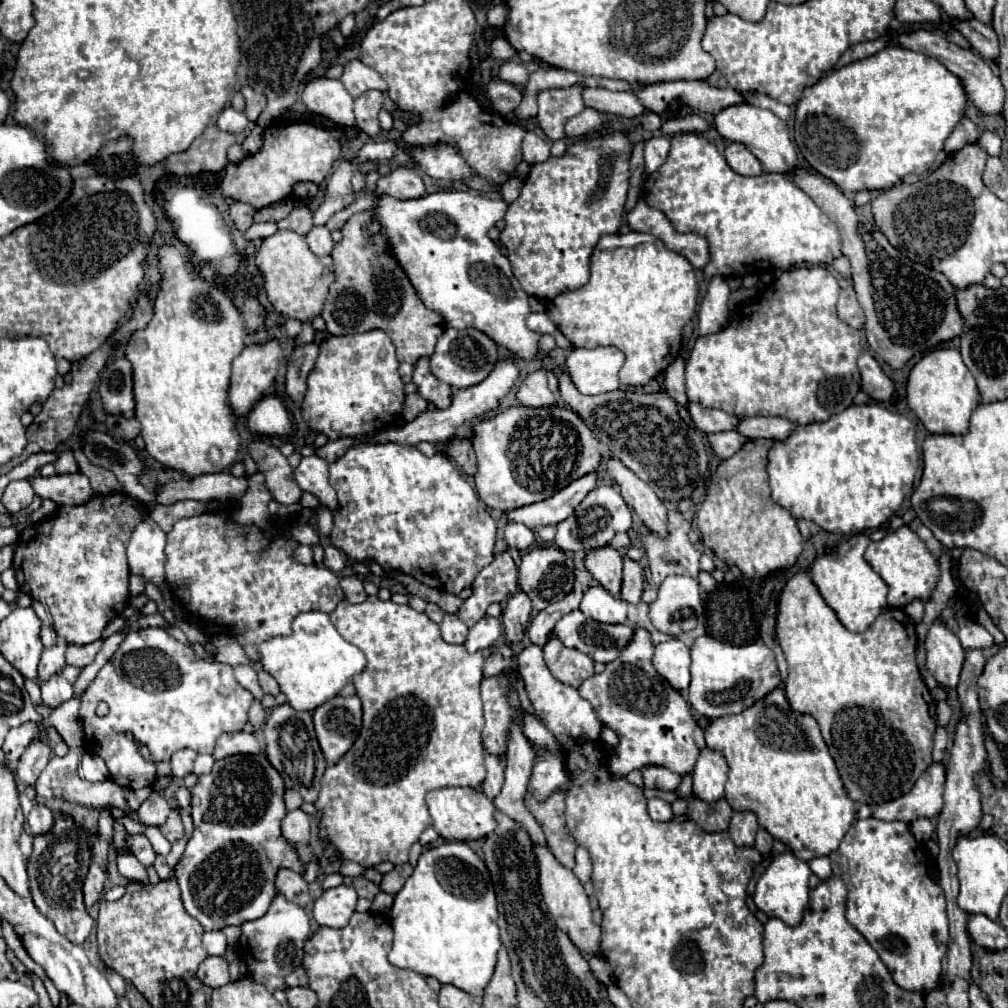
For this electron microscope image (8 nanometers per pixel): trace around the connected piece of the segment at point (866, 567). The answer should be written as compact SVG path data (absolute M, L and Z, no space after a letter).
M853 535L833 547L831 553L819 553L809 569L809 577L825 603L835 611L839 621L855 633L865 631L873 619L887 609L887 585L873 571L873 567L863 559L863 553L869 545L867 535Z

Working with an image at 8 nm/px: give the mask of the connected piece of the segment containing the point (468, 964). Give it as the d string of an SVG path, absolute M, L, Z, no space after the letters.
M449 841L433 847L419 857L413 875L405 887L395 895L391 909L391 927L395 931L389 961L395 967L411 969L423 977L435 977L443 985L453 985L473 997L481 997L485 985L491 981L497 951L501 949L497 927L497 901L485 863L463 841Z

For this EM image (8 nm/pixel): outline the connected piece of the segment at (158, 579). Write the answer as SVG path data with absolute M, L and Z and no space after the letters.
M151 517L141 521L133 531L127 545L127 559L133 575L139 575L153 585L161 585L165 581L165 533Z

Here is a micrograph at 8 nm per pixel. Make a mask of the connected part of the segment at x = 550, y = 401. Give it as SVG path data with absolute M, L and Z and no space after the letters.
M545 369L535 371L525 377L517 391L517 399L523 407L553 407L557 405L555 395L547 387L547 377Z

